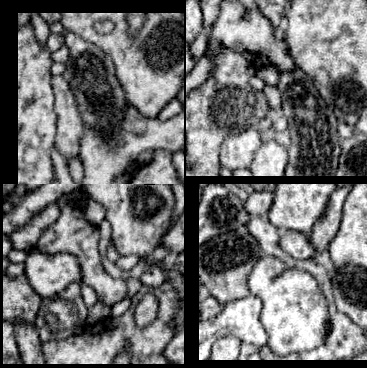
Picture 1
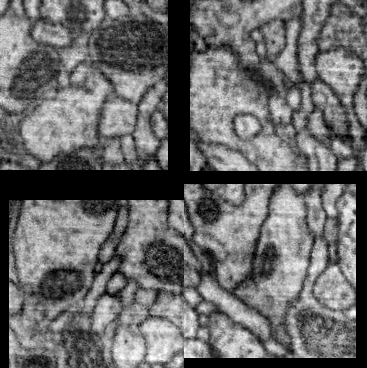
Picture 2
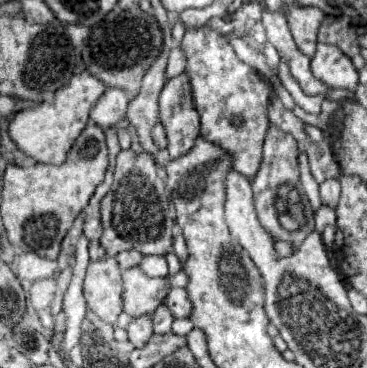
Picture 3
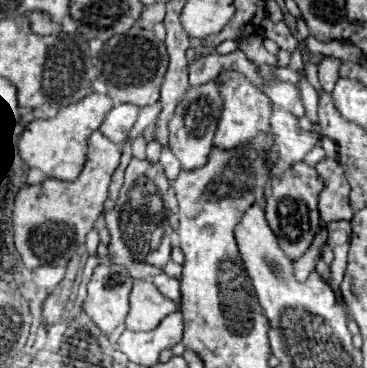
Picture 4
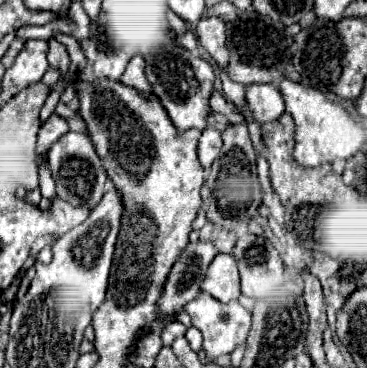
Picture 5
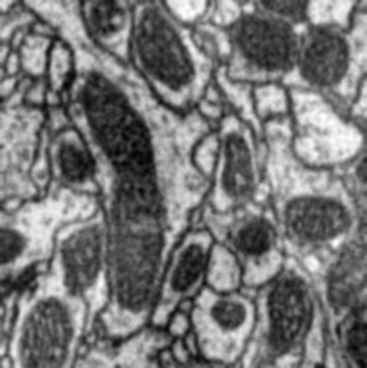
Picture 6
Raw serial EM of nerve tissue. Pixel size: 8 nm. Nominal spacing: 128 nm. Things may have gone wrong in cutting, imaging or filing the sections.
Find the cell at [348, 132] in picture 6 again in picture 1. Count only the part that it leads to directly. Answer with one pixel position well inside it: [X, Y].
[294, 313]

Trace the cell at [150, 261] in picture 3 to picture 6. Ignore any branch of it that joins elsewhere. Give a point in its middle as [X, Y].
[186, 275]

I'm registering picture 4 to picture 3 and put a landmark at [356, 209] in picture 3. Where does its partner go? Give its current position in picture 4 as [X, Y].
[363, 244]

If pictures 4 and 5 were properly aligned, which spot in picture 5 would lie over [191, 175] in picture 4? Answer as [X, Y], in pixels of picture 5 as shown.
[186, 152]

